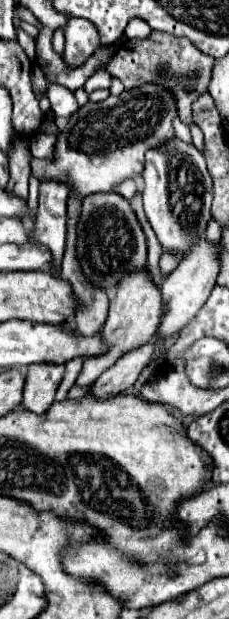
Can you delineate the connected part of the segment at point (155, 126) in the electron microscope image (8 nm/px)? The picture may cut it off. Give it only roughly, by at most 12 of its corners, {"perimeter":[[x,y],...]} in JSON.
{"perimeter":[[140,86],[88,102],[36,178],[76,194],[142,174],[174,136],[174,98]]}

